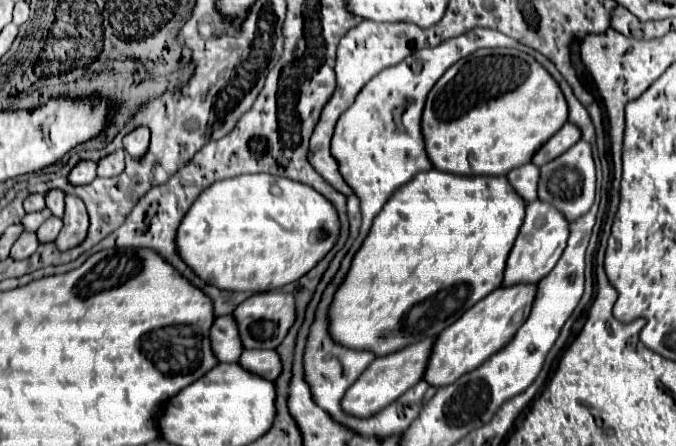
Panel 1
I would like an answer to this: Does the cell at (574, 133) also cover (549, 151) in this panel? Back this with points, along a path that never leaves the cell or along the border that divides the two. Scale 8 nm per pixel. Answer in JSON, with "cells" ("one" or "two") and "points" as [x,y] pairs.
{"cells":"one","points":[[554,141]]}

